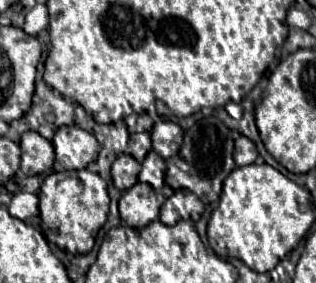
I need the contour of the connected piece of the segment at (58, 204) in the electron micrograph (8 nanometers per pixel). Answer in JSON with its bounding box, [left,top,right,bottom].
[39,168,109,254]

